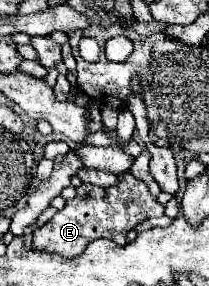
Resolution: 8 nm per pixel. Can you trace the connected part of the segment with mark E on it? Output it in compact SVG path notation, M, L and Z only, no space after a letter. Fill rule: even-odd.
M128 172L120 176L116 188L106 190L94 184L80 184L76 192L76 198L68 200L66 206L56 212L48 224L34 232L34 248L56 252L64 258L74 258L82 254L94 238L108 238L122 246L126 244L126 232L132 230L138 222L164 214L164 206L158 204L158 200L150 194L148 186ZM84 194L90 194L90 198L84 200Z

